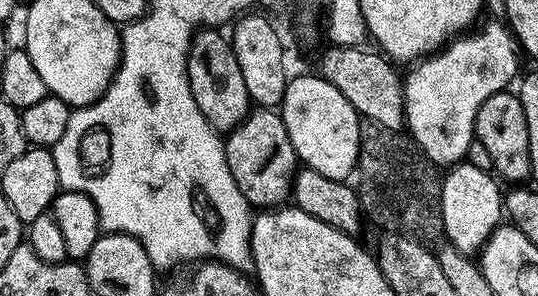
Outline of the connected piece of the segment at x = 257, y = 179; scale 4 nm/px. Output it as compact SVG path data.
M256 107L248 112L246 118L231 129L225 147L229 174L233 174L237 190L245 194L252 209L275 210L290 197L291 181L297 171L297 157L293 142L289 142L289 130L285 130L285 122L278 111Z

